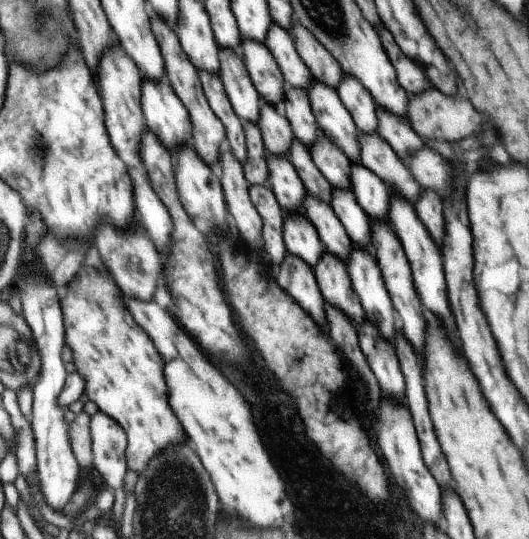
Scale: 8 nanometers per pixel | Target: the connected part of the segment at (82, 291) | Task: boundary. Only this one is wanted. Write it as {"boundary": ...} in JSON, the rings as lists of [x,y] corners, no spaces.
{"boundary":[[[84,267],[80,277],[68,285],[68,293],[64,297],[64,320],[68,321],[67,346],[73,353],[72,365],[75,365],[77,371],[86,379],[87,396],[99,410],[122,425],[128,437],[127,465],[130,470],[140,475],[148,469],[150,461],[158,453],[182,443],[182,439],[187,437],[168,399],[164,361],[148,333],[136,323],[136,319],[124,305],[124,297],[116,281],[94,267]]]}

